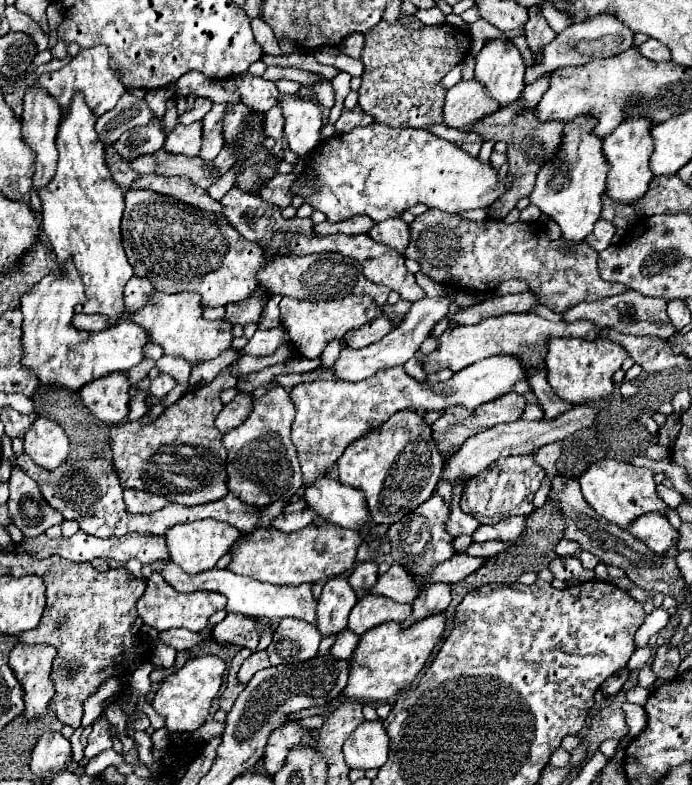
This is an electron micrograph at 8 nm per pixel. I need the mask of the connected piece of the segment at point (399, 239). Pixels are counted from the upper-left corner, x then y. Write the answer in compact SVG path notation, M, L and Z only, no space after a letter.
M399 216L379 222L369 230L369 236L373 240L379 240L383 244L389 244L391 248L395 248L397 252L403 254L403 250L409 244L409 226L407 222L403 222Z

